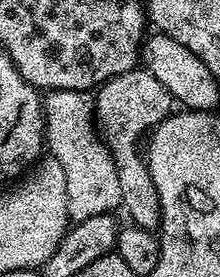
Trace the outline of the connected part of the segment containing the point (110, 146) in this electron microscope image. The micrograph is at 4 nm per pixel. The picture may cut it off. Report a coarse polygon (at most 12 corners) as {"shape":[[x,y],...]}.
{"shape":[[142,67],[94,94],[94,124],[115,160],[130,224],[159,228],[139,140],[173,98]]}

